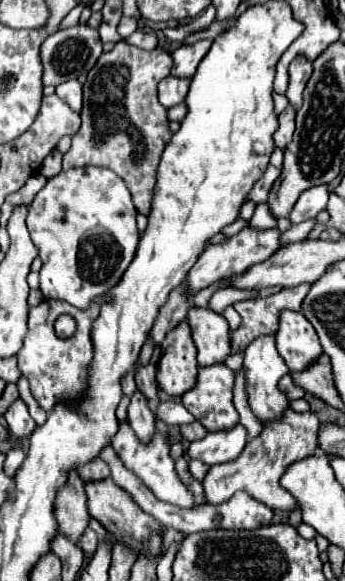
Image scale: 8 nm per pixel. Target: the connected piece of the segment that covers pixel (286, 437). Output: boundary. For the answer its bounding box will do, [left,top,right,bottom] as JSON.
[203,408,321,512]

